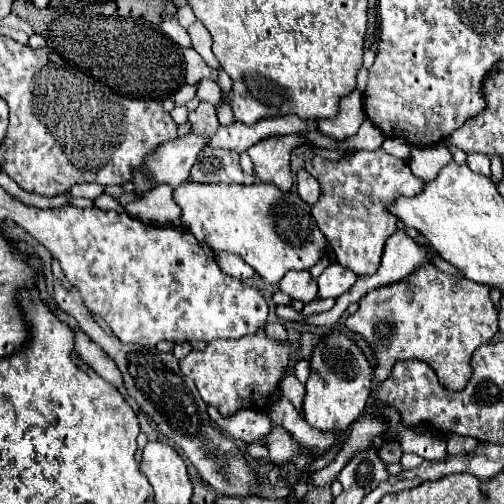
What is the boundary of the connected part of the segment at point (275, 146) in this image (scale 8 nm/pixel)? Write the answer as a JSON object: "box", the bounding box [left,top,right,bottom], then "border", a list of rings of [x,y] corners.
{"box":[248,136,307,192],"border":[[[270,136],[254,144],[248,154],[254,162],[254,172],[262,182],[276,184],[282,192],[292,188],[292,174],[290,174],[290,152],[294,146],[307,143],[301,136]]]}

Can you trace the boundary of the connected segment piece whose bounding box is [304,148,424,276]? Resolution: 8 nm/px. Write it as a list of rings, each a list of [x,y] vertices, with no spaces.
[[[382,148],[374,152],[360,150],[338,162],[326,162],[310,154],[304,168],[322,186],[322,196],[312,206],[312,216],[326,236],[338,264],[358,276],[374,274],[380,266],[384,242],[398,230],[398,218],[388,210],[390,204],[400,196],[420,194],[424,180],[414,176],[404,160],[386,154]]]

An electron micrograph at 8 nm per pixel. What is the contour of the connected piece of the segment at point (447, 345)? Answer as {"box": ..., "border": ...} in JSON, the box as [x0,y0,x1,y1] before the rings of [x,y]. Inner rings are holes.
{"box":[348,266,498,390],"border":[[[424,266],[414,276],[408,276],[406,280],[378,288],[374,292],[368,292],[360,302],[358,310],[348,318],[348,330],[360,334],[368,346],[374,350],[376,364],[374,364],[374,382],[380,386],[384,380],[390,378],[392,366],[398,360],[426,360],[438,374],[442,374],[440,384],[448,390],[462,390],[470,376],[472,376],[472,354],[482,344],[488,342],[498,328],[498,312],[494,308],[494,302],[490,300],[490,288],[486,284],[478,284],[474,280],[464,278],[452,278],[444,272],[440,272],[436,266]]]}

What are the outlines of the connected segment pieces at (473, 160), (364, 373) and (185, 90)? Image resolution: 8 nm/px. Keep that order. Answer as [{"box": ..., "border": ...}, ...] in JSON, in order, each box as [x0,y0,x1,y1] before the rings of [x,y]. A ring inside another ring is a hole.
[{"box":[468,154,492,176],"border":[[[468,154],[468,166],[478,172],[478,174],[484,174],[484,176],[492,176],[490,172],[490,160],[488,156],[482,156],[482,154]]]},{"box":[304,334,372,432],"border":[[[326,334],[310,356],[312,372],[306,382],[304,396],[304,420],[320,432],[346,432],[364,412],[366,400],[370,398],[372,366],[360,352],[360,348],[344,334]]]},{"box":[174,84,198,104],"border":[[[182,84],[180,90],[174,94],[174,104],[186,104],[188,100],[192,100],[196,96],[196,90],[198,90],[198,84]]]}]

